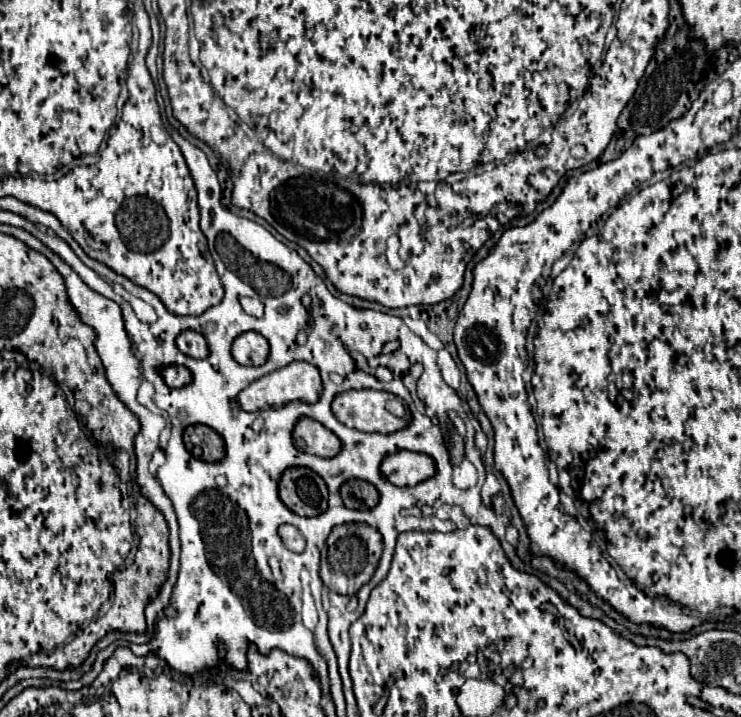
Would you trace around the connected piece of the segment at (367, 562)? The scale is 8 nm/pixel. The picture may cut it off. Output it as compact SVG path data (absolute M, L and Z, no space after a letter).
M345 523L335 525L327 539L327 563L321 563L321 579L339 595L355 595L375 573L383 551L381 533L367 523Z

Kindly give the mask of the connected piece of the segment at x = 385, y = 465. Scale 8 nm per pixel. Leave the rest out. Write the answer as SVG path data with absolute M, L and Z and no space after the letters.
M403 449L383 459L381 475L389 483L399 485L399 487L417 485L435 475L435 463L425 453L413 453L413 451Z

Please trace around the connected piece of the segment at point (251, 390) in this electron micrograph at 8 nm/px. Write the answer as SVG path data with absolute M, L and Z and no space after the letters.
M297 361L297 363L285 365L281 369L275 369L263 377L259 377L251 385L247 385L247 389L239 391L239 397L235 397L235 403L241 411L261 411L261 409L281 407L281 405L285 405L289 401L297 401L297 399L305 401L305 403L315 403L319 399L319 393L321 393L319 369L313 367L311 363Z

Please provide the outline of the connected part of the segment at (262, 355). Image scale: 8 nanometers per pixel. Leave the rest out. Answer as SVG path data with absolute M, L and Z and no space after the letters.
M247 331L233 341L231 353L241 365L263 365L269 355L269 343L257 331Z

